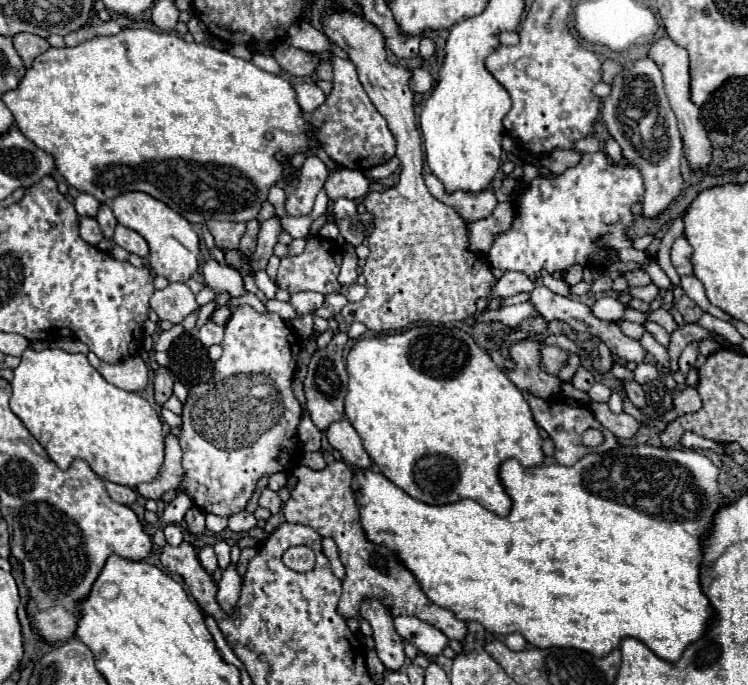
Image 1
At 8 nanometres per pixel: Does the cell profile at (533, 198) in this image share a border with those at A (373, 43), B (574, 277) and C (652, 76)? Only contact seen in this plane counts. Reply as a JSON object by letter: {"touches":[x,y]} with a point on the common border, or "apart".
{"A":{"touches":[488,260]},"B":{"touches":[574,264]},"C":{"touches":[641,176]}}

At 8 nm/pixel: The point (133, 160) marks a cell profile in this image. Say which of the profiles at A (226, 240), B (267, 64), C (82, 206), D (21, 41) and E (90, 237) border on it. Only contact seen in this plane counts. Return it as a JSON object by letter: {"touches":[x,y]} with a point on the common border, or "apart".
{"A":{"touches":[225,220]},"B":{"touches":[265,70]},"C":{"touches":[92,195]},"D":{"touches":[38,56]},"E":"apart"}

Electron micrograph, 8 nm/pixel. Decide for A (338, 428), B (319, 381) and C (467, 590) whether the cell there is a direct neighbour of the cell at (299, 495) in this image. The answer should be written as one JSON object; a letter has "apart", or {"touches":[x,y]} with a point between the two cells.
{"A":{"touches":[349,464]},"B":"apart","C":{"touches":[398,556]}}

